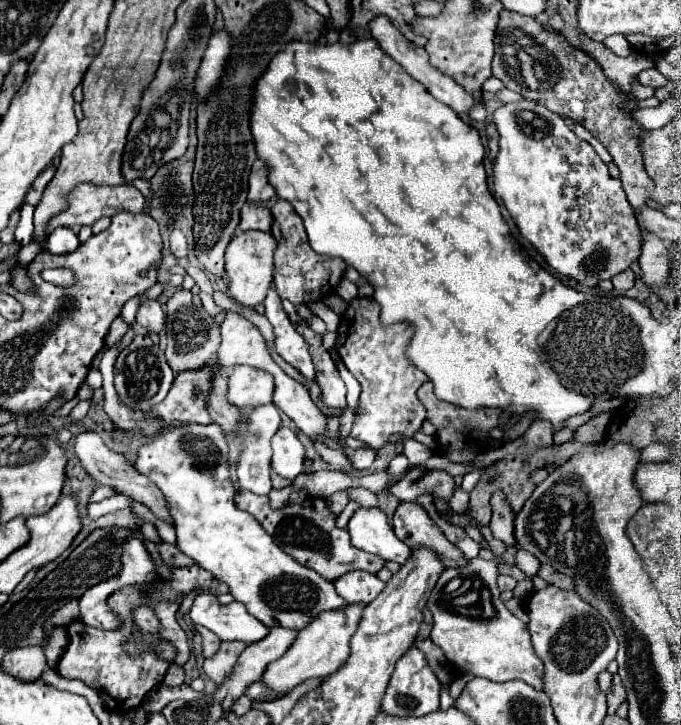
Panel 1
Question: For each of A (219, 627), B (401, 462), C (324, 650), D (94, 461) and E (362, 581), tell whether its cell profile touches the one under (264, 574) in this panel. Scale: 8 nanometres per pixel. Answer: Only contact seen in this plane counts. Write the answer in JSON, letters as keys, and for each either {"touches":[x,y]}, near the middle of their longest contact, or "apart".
{"A":{"touches":[251,613]},"B":"apart","C":{"touches":[320,614]},"D":{"touches":[156,486]},"E":{"touches":[339,594]}}

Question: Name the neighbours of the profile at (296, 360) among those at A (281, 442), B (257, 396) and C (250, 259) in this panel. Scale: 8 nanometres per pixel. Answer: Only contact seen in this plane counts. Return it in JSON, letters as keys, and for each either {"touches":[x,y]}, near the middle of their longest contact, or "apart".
{"A":"apart","B":"apart","C":{"touches":[267,294]}}

